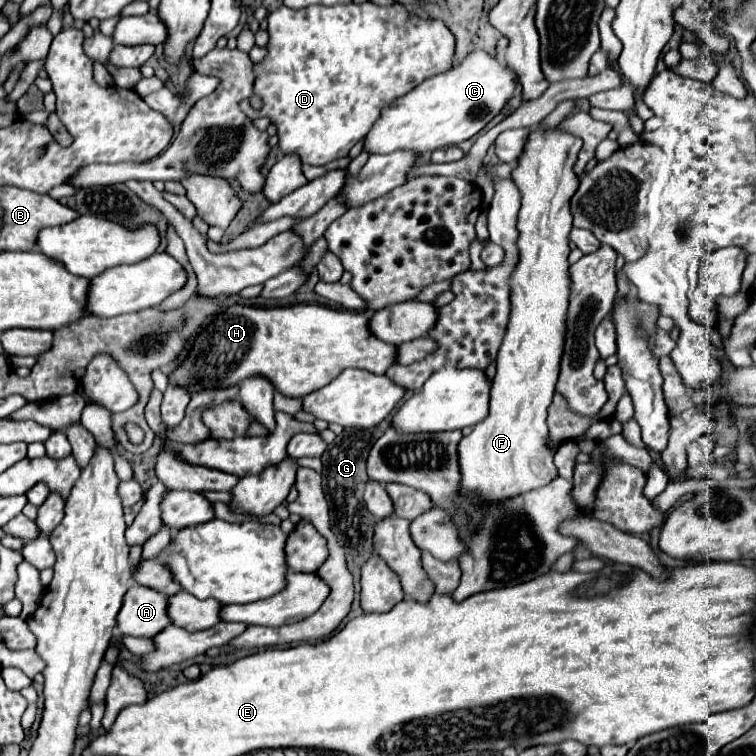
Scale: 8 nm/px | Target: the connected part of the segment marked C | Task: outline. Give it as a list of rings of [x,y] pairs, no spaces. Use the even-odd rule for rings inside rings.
[[[475,51],[475,55],[463,59],[461,65],[425,79],[415,89],[383,107],[379,119],[363,137],[363,151],[375,155],[403,149],[421,155],[425,151],[467,141],[505,107],[517,89],[519,85],[515,83],[515,75],[511,75],[499,59],[485,51]]]

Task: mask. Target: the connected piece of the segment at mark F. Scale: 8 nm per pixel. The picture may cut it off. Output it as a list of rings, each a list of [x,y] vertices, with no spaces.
[[[535,127],[519,155],[515,169],[511,171],[511,179],[521,193],[521,209],[517,217],[517,247],[519,247],[519,263],[515,265],[509,287],[511,287],[511,313],[507,323],[507,333],[503,345],[497,355],[497,375],[491,387],[489,399],[489,415],[473,427],[473,433],[463,437],[459,443],[459,463],[463,471],[461,491],[475,491],[487,503],[509,499],[511,495],[519,495],[533,487],[543,487],[557,477],[557,467],[553,463],[555,451],[547,447],[547,407],[551,405],[555,383],[559,377],[559,365],[565,345],[567,333],[567,309],[571,295],[571,279],[569,279],[569,231],[573,223],[573,215],[569,211],[569,201],[579,189],[579,179],[573,171],[577,153],[581,151],[583,141],[567,131],[559,131],[559,127]]]

